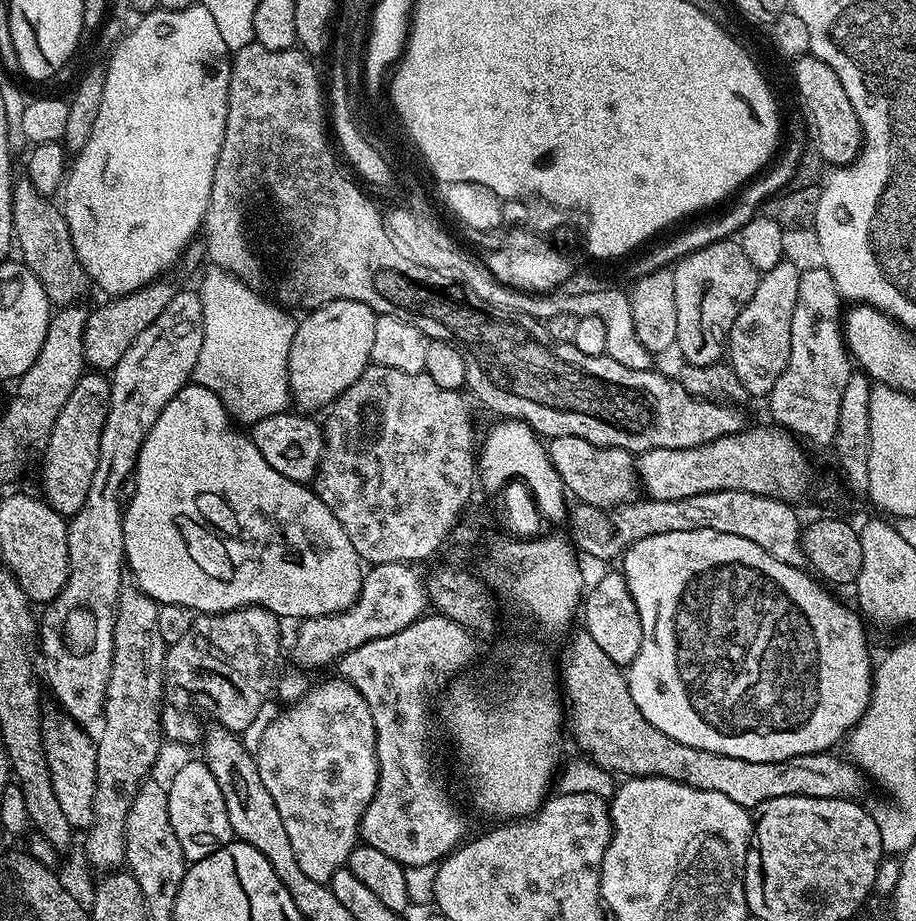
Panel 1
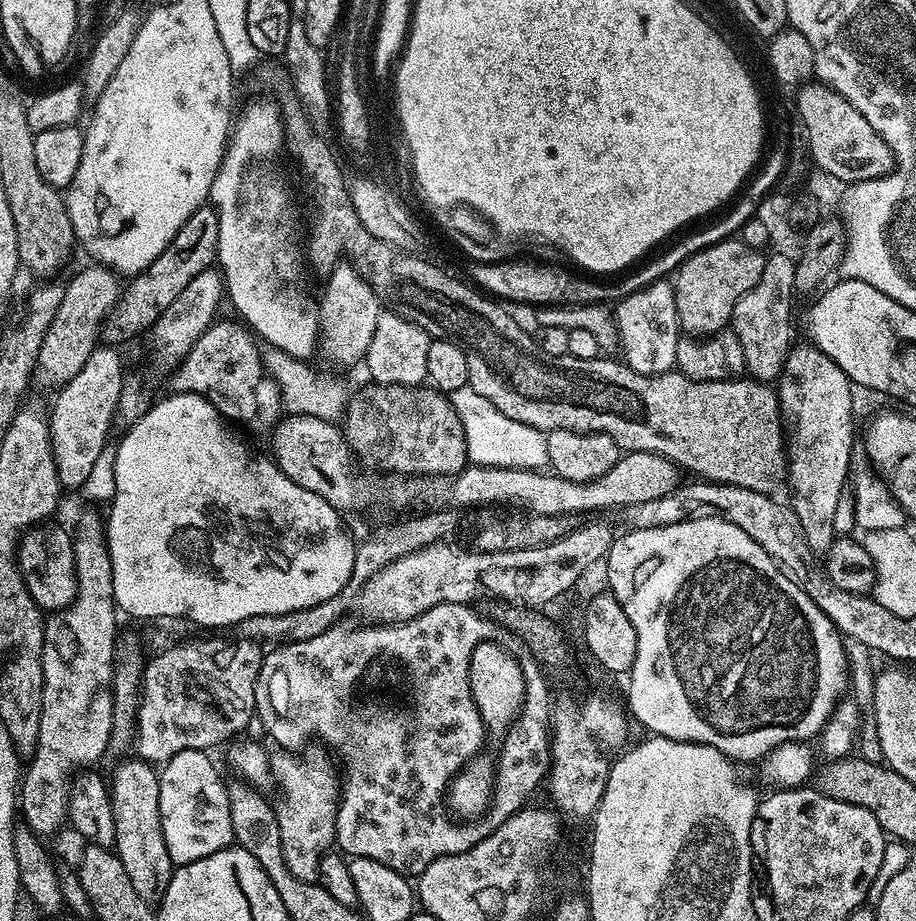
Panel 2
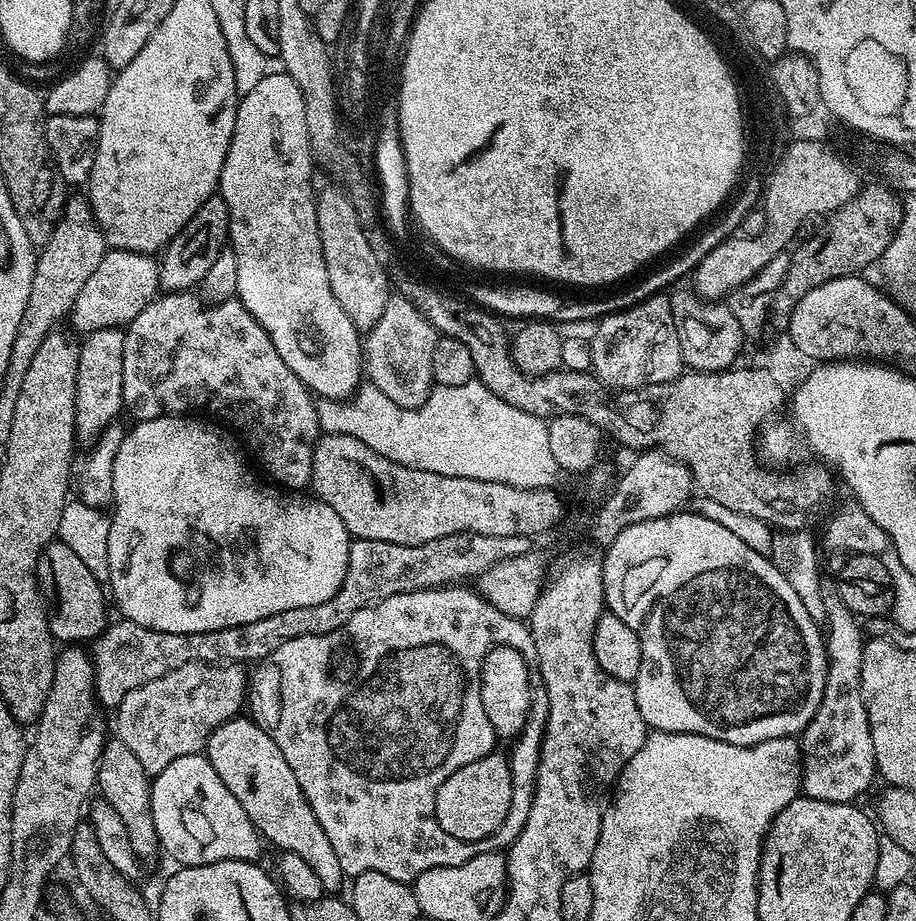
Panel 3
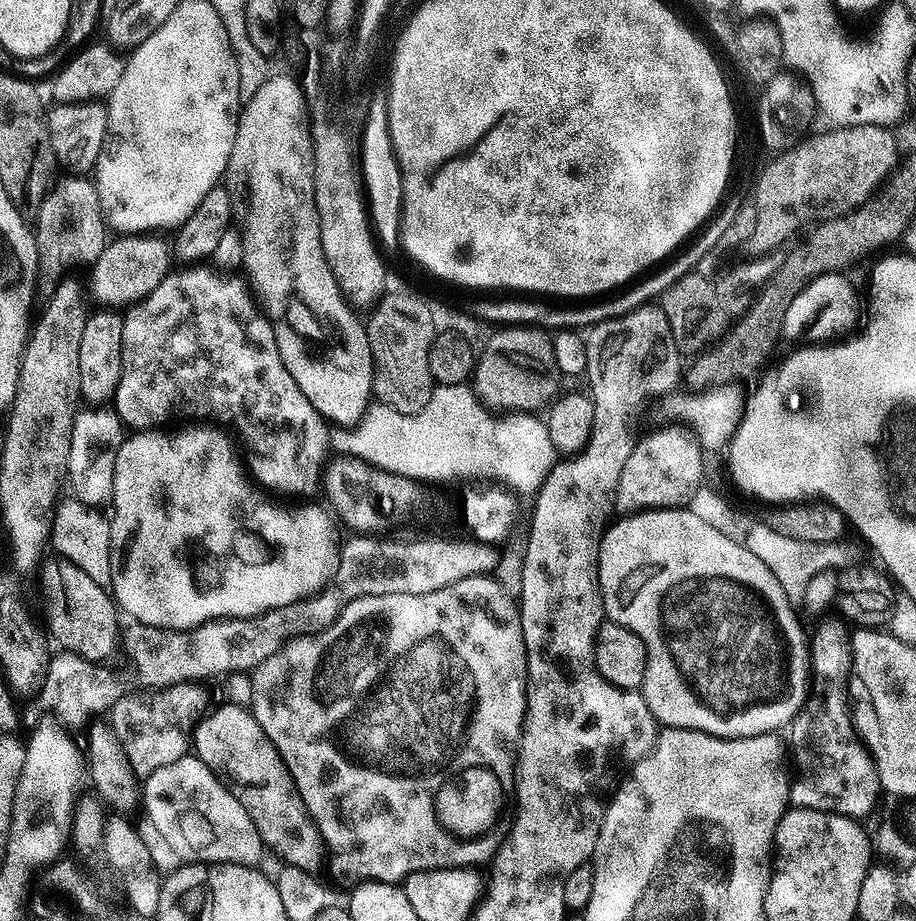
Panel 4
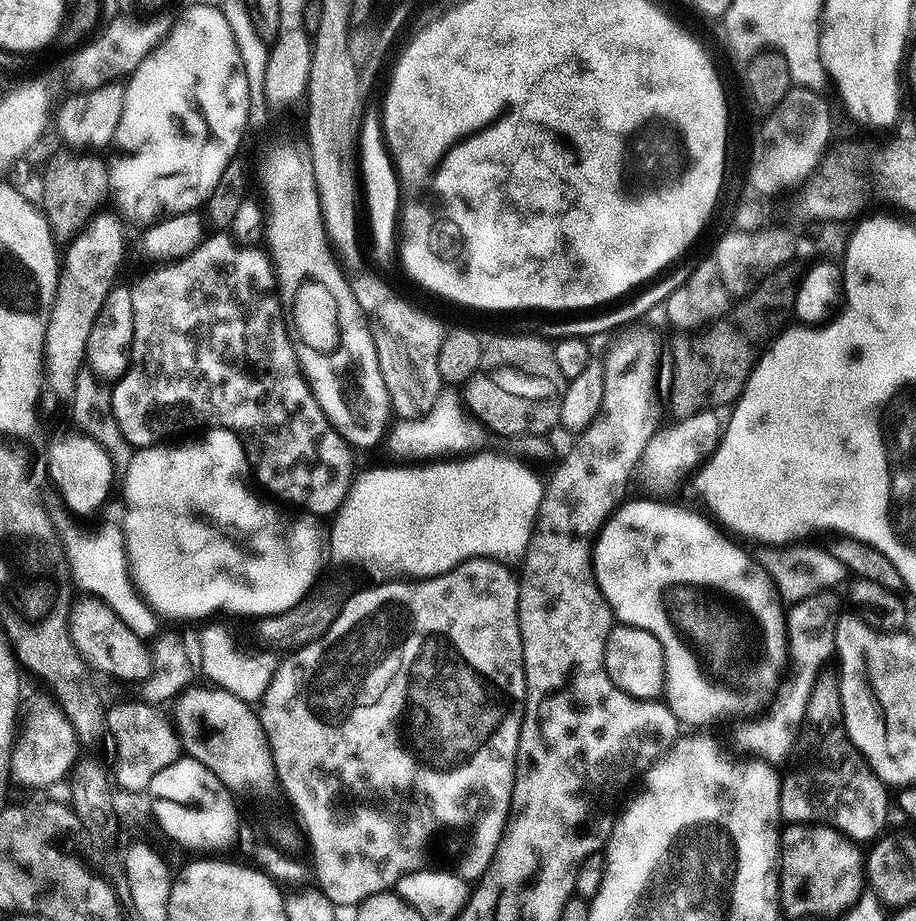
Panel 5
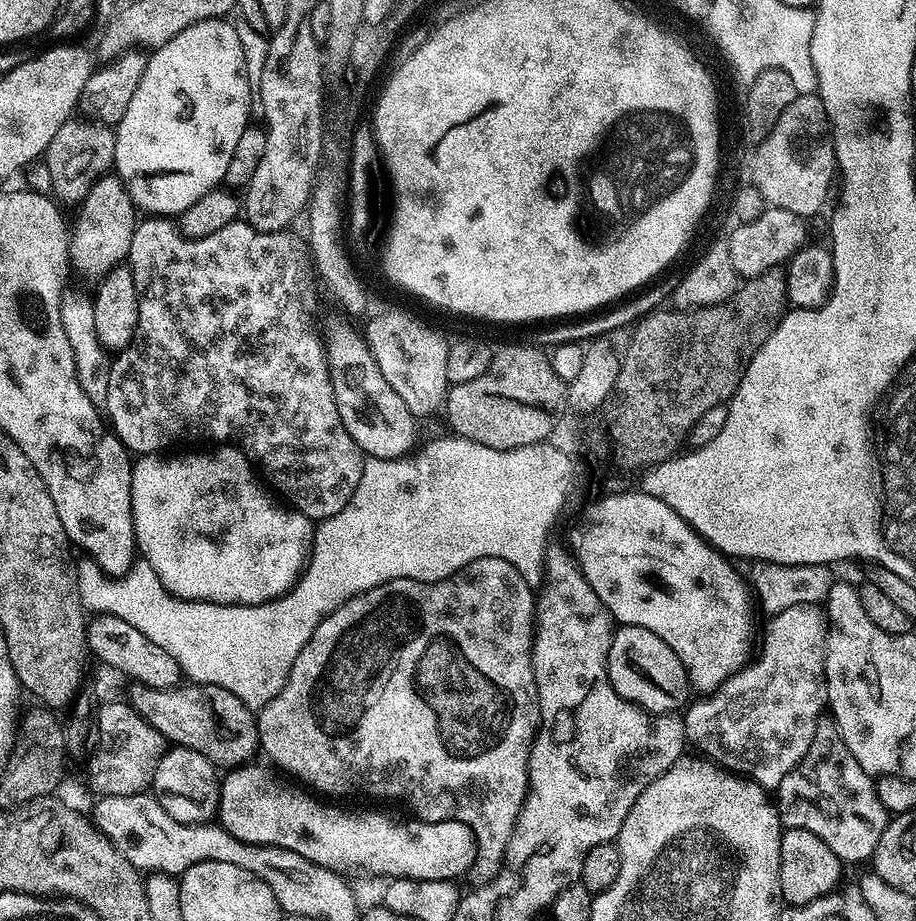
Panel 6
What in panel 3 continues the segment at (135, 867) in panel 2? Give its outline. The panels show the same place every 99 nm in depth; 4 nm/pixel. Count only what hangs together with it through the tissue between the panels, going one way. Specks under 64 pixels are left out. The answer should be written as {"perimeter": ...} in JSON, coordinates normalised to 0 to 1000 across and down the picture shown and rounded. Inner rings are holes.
{"perimeter":[[[126,801],[115,802],[114,813],[109,820],[109,834],[105,837],[105,849],[108,863],[133,888],[133,897],[138,897],[138,910],[142,910],[142,923],[162,936],[169,925],[176,924],[172,901],[168,901],[168,884],[166,883],[166,852],[159,836],[155,836],[155,827],[146,823],[145,817],[138,811],[138,806]]]}

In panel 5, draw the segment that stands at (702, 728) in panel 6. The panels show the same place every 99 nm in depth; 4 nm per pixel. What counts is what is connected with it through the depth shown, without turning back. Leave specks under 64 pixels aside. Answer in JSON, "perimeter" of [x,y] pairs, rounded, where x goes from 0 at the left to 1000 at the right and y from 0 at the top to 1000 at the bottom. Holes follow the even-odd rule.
{"perimeter":[[[912,642],[894,643],[884,649],[876,649],[859,661],[856,671],[856,685],[859,687],[860,716],[858,729],[842,757],[843,765],[838,773],[826,782],[812,782],[799,795],[799,808],[805,818],[817,823],[834,825],[844,832],[852,828],[865,817],[869,798],[879,789],[881,767],[891,739],[901,729],[900,720],[909,716],[913,706],[913,681],[919,668],[917,651]]]}

